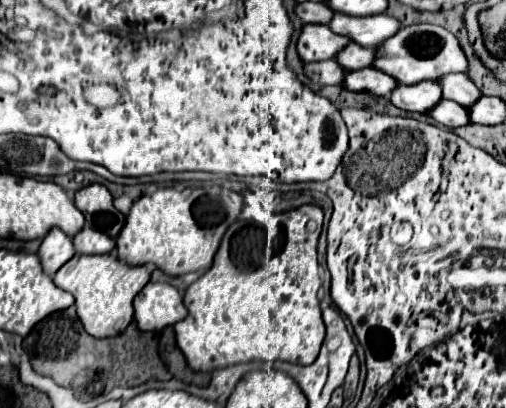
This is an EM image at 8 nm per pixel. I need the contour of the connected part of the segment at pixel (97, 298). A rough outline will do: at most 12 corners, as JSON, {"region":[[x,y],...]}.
{"region":[[74,255],[54,275],[92,337],[134,319],[150,269]]}

